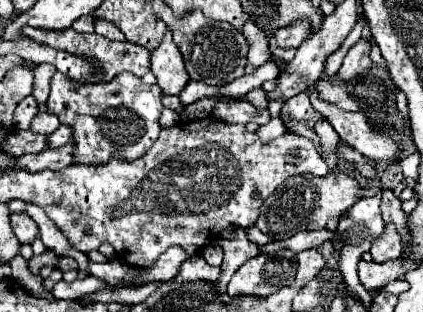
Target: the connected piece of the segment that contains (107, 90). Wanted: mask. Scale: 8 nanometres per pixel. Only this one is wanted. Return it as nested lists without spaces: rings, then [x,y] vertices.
[[[57,71],[51,79],[47,107],[47,111],[57,115],[61,123],[75,125],[75,163],[99,165],[115,155],[133,161],[155,143],[161,131],[161,89],[159,85],[145,85],[133,73],[121,73],[109,83],[83,85]]]

